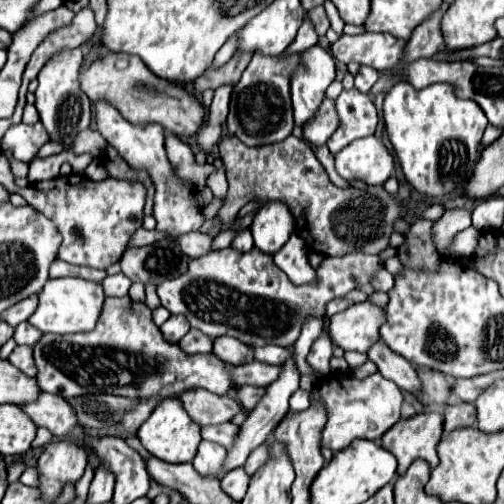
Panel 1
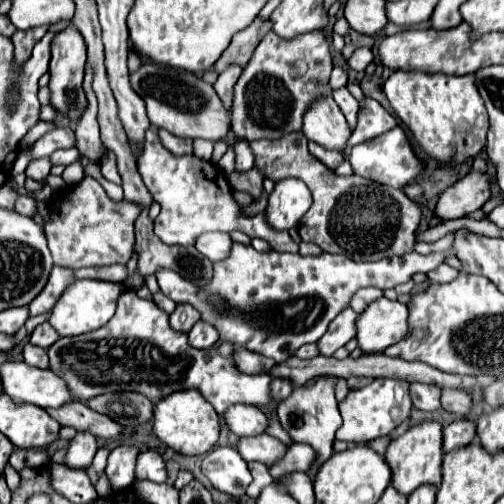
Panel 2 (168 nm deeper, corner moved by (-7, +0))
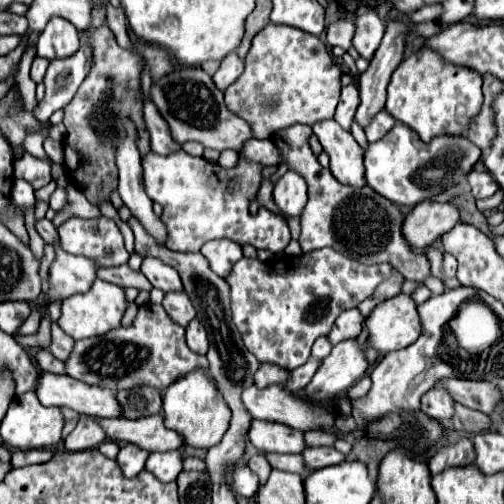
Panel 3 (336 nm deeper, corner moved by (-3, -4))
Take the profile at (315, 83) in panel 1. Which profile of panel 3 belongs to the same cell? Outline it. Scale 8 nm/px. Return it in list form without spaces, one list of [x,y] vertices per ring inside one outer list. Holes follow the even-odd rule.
[[[324,120],[312,126],[324,152],[330,156],[330,170],[340,184],[346,186],[366,186],[364,184],[364,150],[358,146],[354,136],[344,130],[336,120]]]

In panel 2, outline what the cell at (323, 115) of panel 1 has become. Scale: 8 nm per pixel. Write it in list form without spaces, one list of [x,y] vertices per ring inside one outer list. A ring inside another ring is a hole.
[[[340,88],[340,90],[334,90],[334,100],[336,104],[340,106],[342,114],[346,116],[346,122],[350,128],[356,126],[356,116],[358,116],[358,100],[348,92],[348,88]]]

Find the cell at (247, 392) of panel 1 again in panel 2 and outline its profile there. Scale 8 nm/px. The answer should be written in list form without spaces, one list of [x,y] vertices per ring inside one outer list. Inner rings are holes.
[[[274,378],[270,384],[270,396],[274,402],[286,400],[292,394],[292,382],[290,380],[282,380],[282,378]]]

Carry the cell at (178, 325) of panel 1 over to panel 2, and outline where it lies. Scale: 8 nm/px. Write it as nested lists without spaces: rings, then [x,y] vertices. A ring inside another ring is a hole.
[[[178,304],[170,316],[170,326],[176,332],[190,332],[198,320],[200,320],[200,314],[196,308],[192,308],[190,304]]]

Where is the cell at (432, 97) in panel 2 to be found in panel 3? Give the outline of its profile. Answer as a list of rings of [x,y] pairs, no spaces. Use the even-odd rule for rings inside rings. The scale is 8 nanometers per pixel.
[[[424,46],[400,62],[388,84],[386,110],[402,124],[414,128],[424,142],[430,142],[438,134],[464,134],[468,122],[480,112],[480,106],[482,76],[470,72],[470,68],[456,68],[456,64],[440,60],[440,54]]]

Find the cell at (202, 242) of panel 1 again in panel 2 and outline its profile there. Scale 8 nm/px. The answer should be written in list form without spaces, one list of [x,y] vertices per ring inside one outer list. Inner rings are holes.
[[[208,232],[208,234],[200,234],[196,240],[196,250],[200,250],[208,260],[212,262],[220,262],[230,254],[230,246],[232,240],[228,234],[224,232]]]

